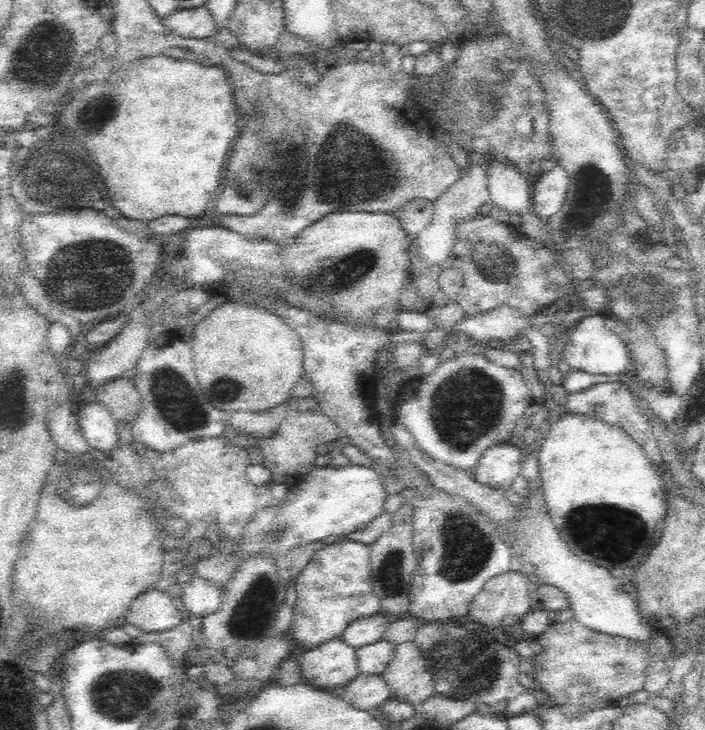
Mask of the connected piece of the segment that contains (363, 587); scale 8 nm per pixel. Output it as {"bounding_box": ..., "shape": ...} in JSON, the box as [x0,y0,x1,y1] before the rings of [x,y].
{"bounding_box":[289,538,381,651],"shape":[[[341,538],[317,550],[306,568],[295,578],[298,598],[292,612],[293,623],[289,629],[294,642],[298,642],[304,650],[308,651],[323,642],[338,639],[342,631],[354,620],[379,614],[381,605],[373,592],[370,571],[370,549],[369,545],[364,543]]]}

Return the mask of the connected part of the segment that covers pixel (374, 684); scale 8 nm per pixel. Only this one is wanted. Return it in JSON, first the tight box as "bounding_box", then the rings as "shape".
{"bounding_box":[337,673,391,712],"shape":[[[360,673],[352,682],[340,688],[344,694],[337,694],[342,701],[356,706],[356,709],[376,712],[391,697],[386,681],[379,674]]]}

